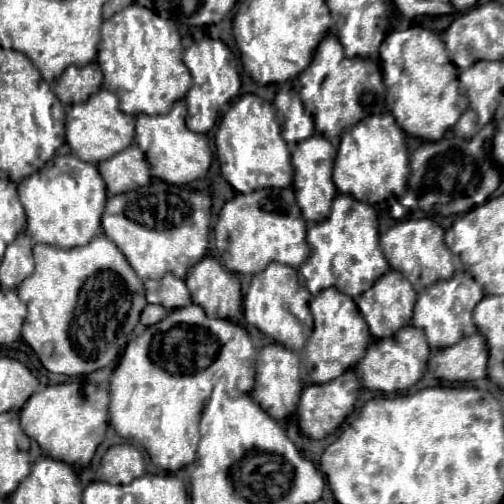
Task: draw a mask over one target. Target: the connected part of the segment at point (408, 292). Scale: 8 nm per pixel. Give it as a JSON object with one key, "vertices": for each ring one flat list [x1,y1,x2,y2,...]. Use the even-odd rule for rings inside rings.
{"vertices":[[391,269,385,273,385,277,381,277,381,281,375,281,373,289,365,291,357,299,357,305,375,337,391,337,393,333,397,333,397,329,403,329,405,325,411,323,415,301,417,301,417,293,413,285,401,273]]}

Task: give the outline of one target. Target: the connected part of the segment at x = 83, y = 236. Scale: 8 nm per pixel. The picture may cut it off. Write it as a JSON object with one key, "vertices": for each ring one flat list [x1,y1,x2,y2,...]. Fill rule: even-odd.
{"vertices":[[55,157,49,167,33,173,17,185,19,199,27,213,27,235,35,243,55,247,87,245,101,231,101,213,105,207,107,191,97,165,85,163,79,157]]}

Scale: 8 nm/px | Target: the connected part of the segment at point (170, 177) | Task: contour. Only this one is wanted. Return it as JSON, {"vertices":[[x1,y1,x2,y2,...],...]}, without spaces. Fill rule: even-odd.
{"vertices":[[177,101,173,109,165,115,137,115,137,133,135,133,135,143,141,147,145,153,149,165,151,165,151,175,157,179,163,179,167,183,175,185,185,185,195,179,203,179,209,171,211,165,211,149,207,143,207,137,203,133,193,133,185,125,187,117,187,105,185,101]]}

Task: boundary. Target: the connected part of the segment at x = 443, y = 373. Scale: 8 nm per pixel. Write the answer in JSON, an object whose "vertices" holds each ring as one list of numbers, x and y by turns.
{"vertices":[[481,335,461,339,449,349,437,351,429,359,429,371,443,381,475,381,485,377,487,343]]}

